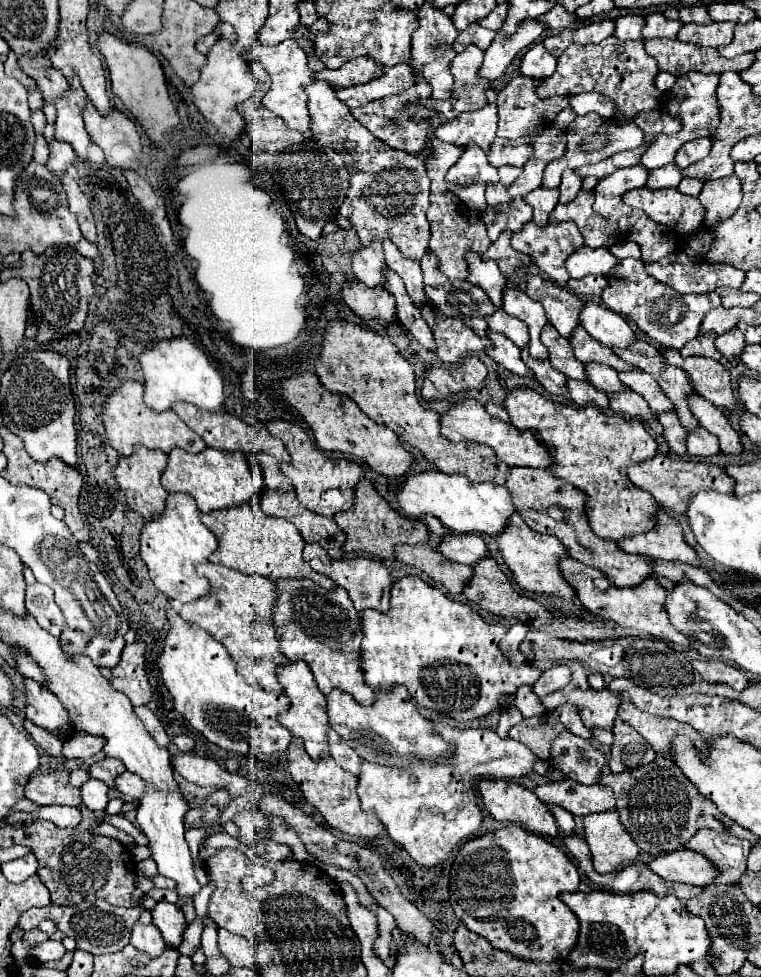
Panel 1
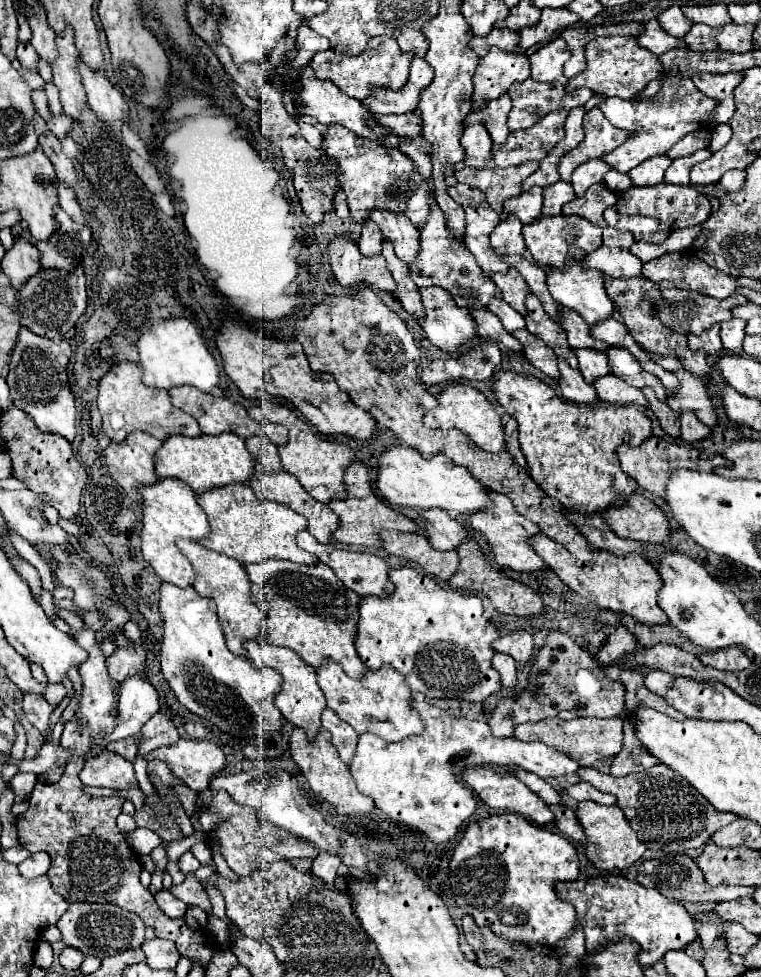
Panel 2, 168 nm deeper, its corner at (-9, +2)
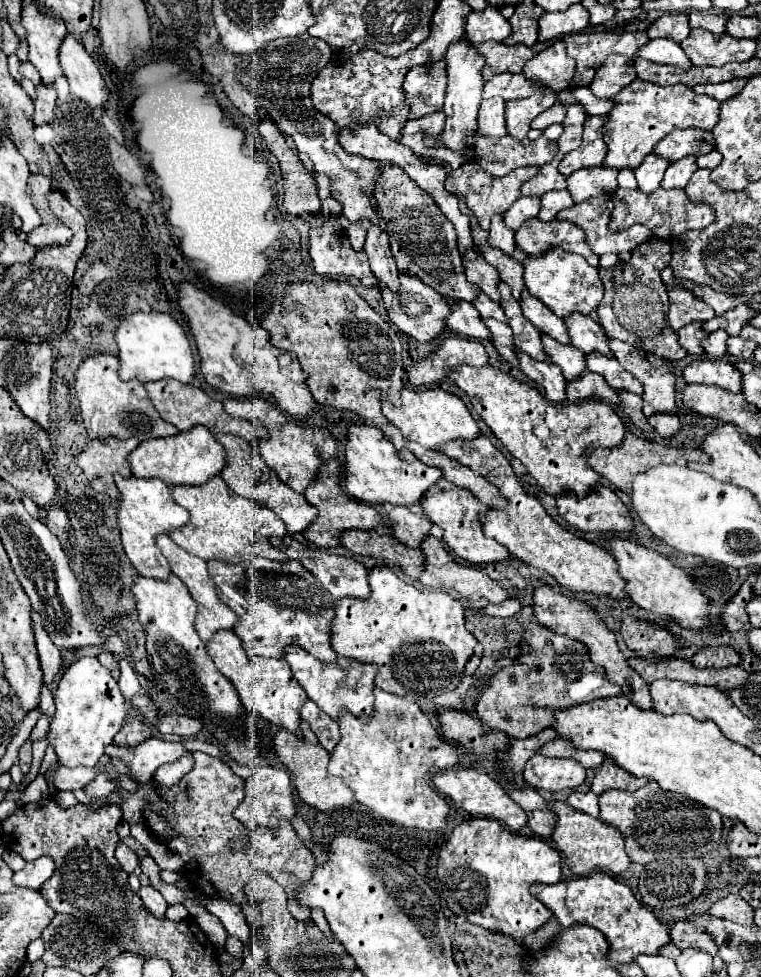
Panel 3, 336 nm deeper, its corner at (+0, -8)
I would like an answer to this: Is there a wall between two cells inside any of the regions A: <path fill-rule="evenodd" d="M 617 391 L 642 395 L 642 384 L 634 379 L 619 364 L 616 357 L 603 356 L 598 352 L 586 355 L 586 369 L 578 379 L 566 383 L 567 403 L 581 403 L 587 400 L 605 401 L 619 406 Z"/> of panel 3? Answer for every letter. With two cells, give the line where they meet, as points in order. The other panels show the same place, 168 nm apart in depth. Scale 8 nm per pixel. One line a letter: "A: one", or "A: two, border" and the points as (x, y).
A: two, border (586, 369), (600, 375), (612, 388), (617, 390)

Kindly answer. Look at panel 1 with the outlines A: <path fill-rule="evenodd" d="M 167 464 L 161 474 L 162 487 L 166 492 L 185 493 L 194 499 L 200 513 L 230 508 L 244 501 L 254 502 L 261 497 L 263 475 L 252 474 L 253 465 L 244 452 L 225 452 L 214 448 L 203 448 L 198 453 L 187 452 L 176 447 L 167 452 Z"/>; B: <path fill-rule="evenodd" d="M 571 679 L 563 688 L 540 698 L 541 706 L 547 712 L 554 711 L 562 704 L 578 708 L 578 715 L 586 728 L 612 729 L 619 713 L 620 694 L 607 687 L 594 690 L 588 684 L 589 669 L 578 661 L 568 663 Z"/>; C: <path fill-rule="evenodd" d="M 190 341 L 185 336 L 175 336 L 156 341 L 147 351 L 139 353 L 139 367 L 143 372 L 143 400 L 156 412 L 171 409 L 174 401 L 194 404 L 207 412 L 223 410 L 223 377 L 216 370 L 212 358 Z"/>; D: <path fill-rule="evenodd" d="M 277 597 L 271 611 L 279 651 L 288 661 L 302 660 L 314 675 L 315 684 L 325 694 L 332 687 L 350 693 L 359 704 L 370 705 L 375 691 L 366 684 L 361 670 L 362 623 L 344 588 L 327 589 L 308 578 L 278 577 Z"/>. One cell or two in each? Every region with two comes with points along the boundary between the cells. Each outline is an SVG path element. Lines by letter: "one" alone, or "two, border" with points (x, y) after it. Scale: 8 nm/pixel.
A: one
B: one
C: one
D: one

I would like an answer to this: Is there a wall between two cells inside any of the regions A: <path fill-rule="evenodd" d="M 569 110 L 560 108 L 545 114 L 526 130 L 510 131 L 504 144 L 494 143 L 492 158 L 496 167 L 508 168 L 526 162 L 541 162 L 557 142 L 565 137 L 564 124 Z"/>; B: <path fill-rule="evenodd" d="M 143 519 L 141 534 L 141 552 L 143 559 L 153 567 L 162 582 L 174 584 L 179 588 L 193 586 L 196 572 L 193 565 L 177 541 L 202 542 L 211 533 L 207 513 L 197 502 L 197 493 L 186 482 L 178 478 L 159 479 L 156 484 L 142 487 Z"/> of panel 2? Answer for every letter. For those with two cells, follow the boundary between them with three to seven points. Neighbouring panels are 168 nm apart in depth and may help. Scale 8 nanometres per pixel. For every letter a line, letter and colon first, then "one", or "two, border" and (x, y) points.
A: one
B: one

